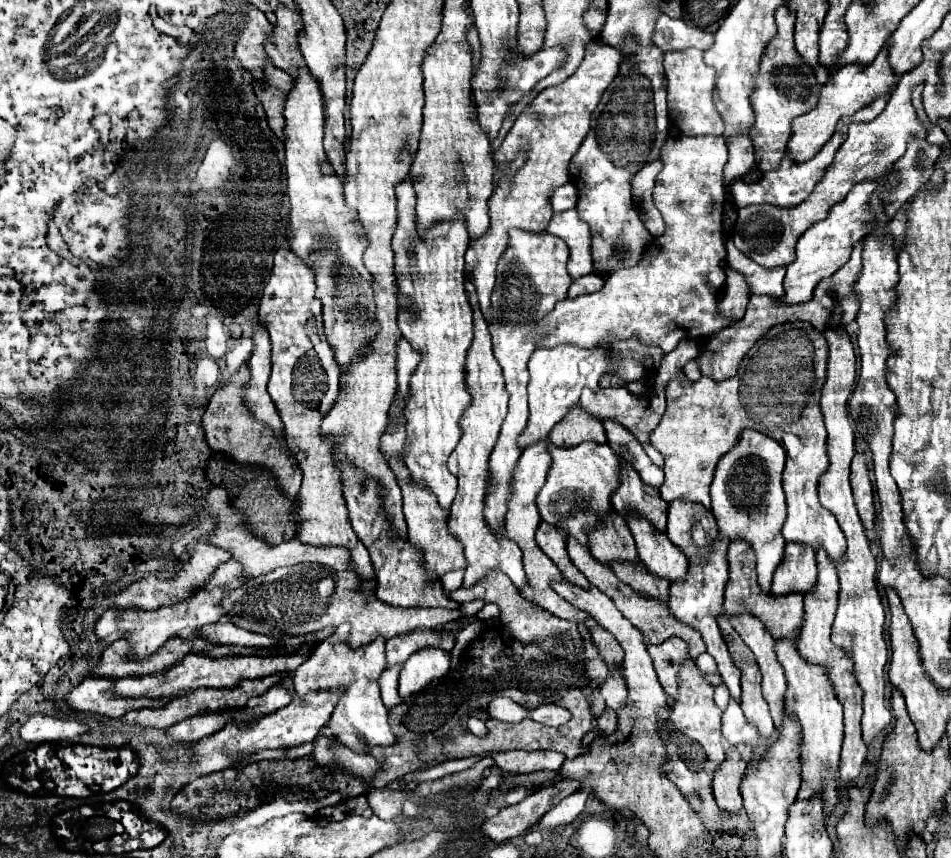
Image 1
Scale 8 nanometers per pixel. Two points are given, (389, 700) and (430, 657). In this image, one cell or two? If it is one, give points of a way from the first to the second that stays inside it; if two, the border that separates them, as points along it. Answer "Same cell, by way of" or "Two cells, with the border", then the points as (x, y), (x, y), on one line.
Two cells, with the border (402, 663), (402, 670), (400, 673), (400, 677), (398, 677), (398, 691), (401, 695), (401, 698), (404, 701)

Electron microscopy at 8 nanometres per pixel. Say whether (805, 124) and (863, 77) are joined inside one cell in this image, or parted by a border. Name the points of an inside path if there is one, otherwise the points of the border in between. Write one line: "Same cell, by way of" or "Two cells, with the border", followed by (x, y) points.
Same cell, by way of (822, 105), (839, 97)

